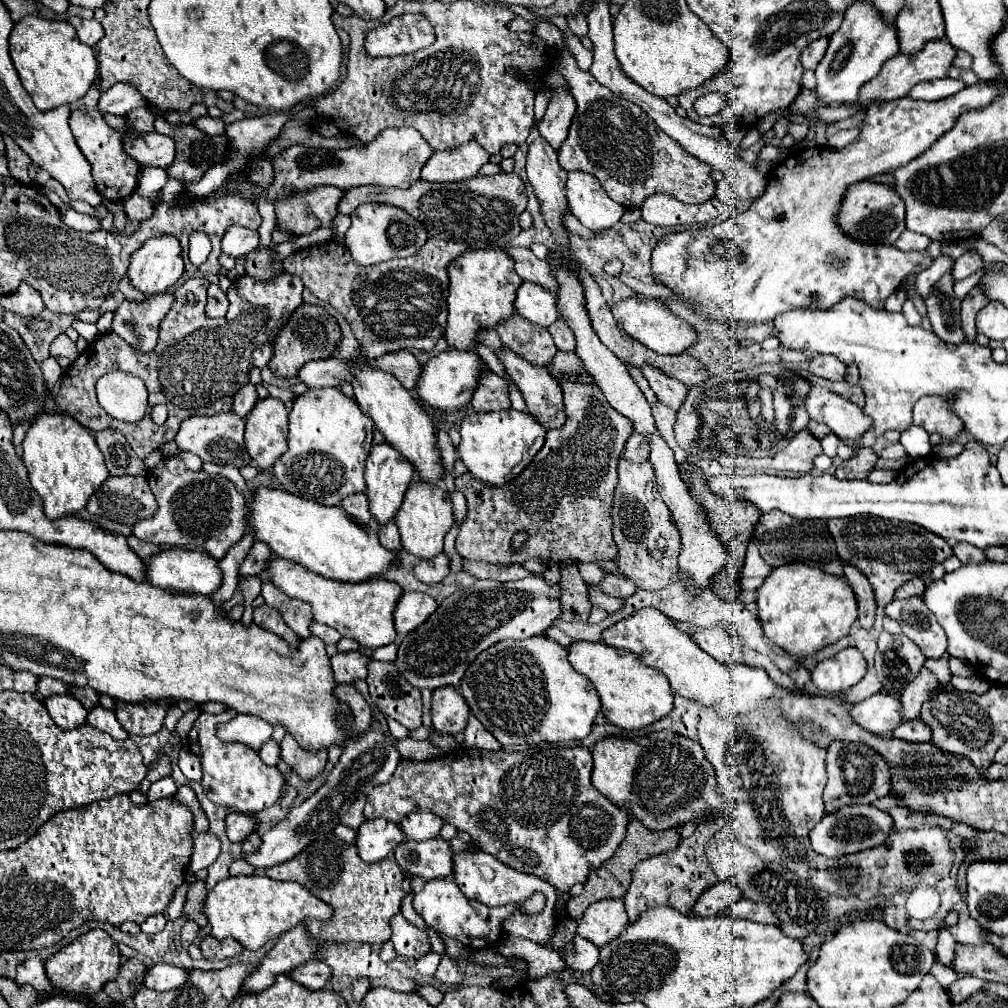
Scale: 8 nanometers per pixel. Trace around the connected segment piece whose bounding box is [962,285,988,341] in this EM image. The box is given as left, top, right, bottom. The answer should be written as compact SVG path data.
M976 285L962 301L962 327L964 333L968 337L968 341L976 339L976 313L988 303L988 299L984 299L984 291L980 291L980 285Z

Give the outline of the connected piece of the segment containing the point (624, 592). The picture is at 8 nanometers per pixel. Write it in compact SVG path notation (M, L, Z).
M606 573L604 581L598 585L606 595L612 595L612 597L628 597L636 593L636 585L630 581L630 579L624 579L624 577L616 577L612 573Z

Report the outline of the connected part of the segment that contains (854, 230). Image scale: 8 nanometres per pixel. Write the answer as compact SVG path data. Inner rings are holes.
M860 181L860 183L854 183L852 187L848 187L848 193L842 201L838 219L840 219L842 229L850 237L854 237L862 243L894 245L896 239L906 229L904 201L900 199L900 195L896 195L896 191L890 185L882 185L876 181Z

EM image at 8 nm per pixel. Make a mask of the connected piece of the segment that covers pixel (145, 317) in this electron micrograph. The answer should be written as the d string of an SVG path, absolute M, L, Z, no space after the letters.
M172 293L146 297L142 303L124 301L112 321L112 331L140 351L152 351L158 341L158 325L172 307Z

